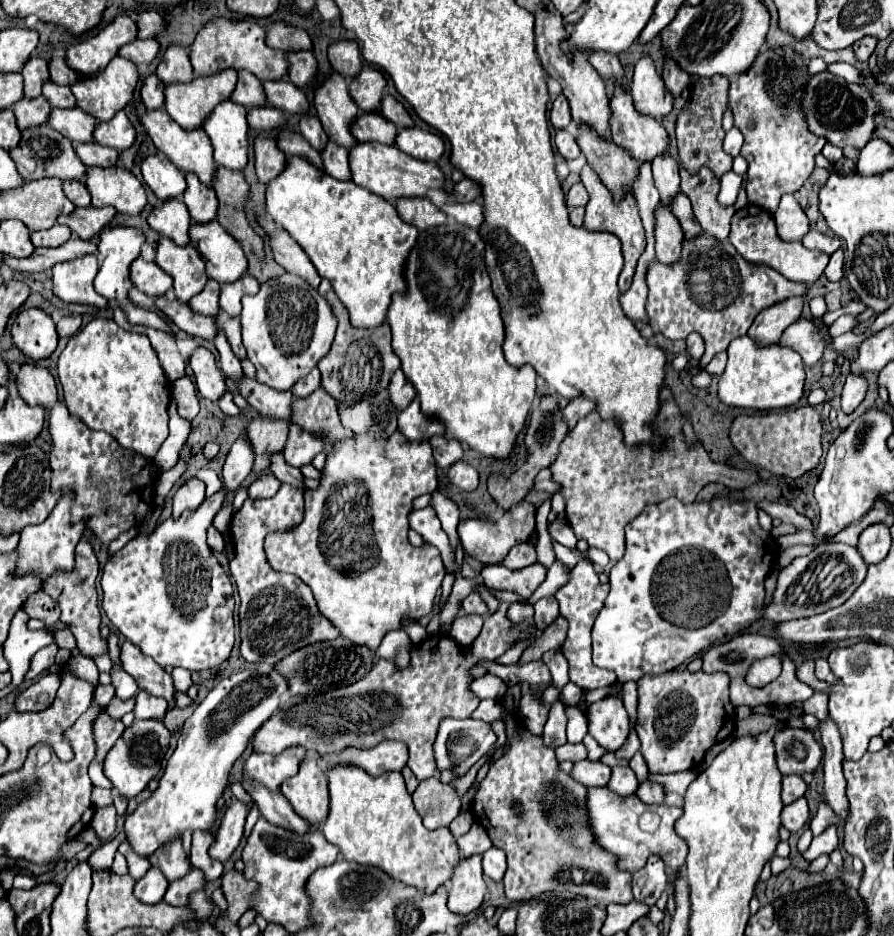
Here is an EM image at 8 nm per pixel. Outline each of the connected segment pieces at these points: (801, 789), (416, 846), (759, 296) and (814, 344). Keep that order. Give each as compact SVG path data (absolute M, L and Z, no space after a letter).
M787 775L783 777L783 803L793 803L795 799L803 797L807 791L805 781L799 775Z
M339 763L327 771L329 779L329 813L323 823L325 839L339 847L347 861L359 865L375 865L397 881L415 885L425 893L433 893L439 885L447 885L455 865L459 863L459 847L447 827L429 831L423 827L399 773L383 773L371 777L367 771Z
M701 233L691 241L685 239L681 249L681 259L677 263L663 265L659 261L653 261L647 267L647 287L649 287L649 295L647 295L649 321L659 333L663 333L667 339L673 339L673 341L685 339L689 333L699 333L705 339L707 349L700 359L700 370L707 367L713 355L725 351L735 337L745 335L759 311L787 297L807 293L807 287L803 283L787 281L787 277L783 277L781 273L775 273L775 269L767 269L765 265L751 265L749 261L743 261L743 257L739 257L739 253L729 241L719 241L707 233Z
M801 317L799 321L795 321L785 329L779 345L795 349L805 365L815 365L823 355L825 339L813 321Z

